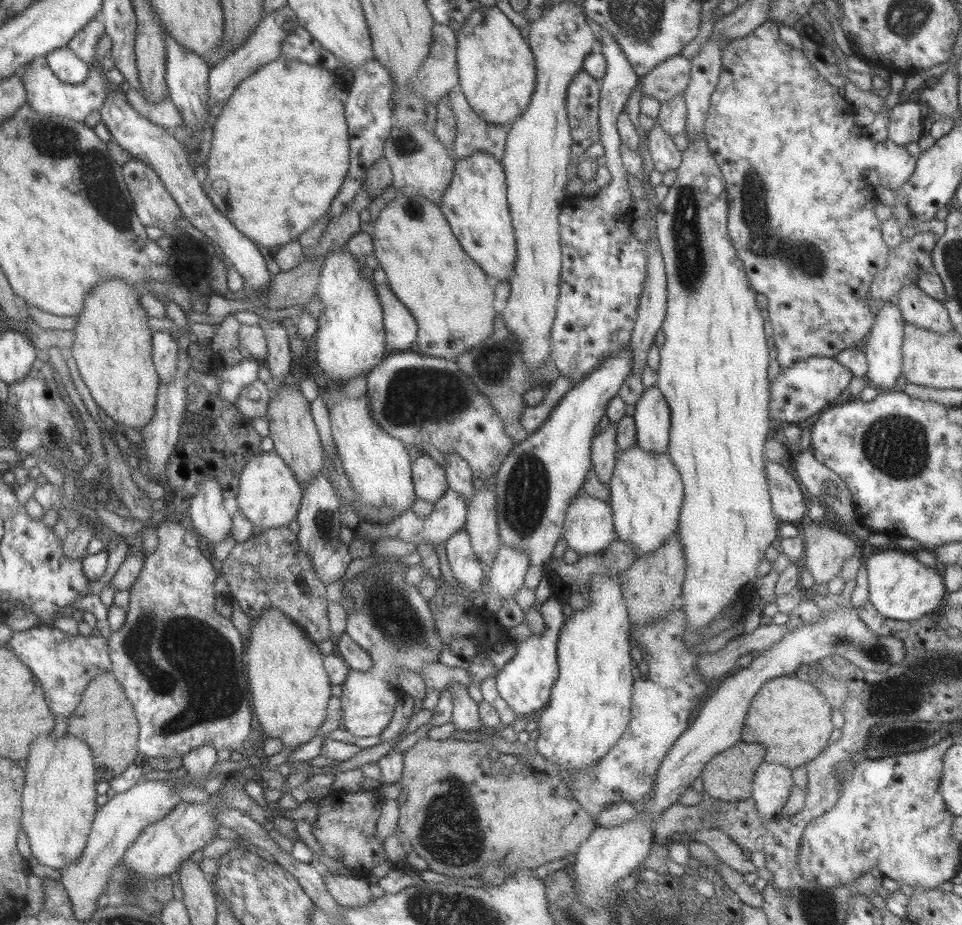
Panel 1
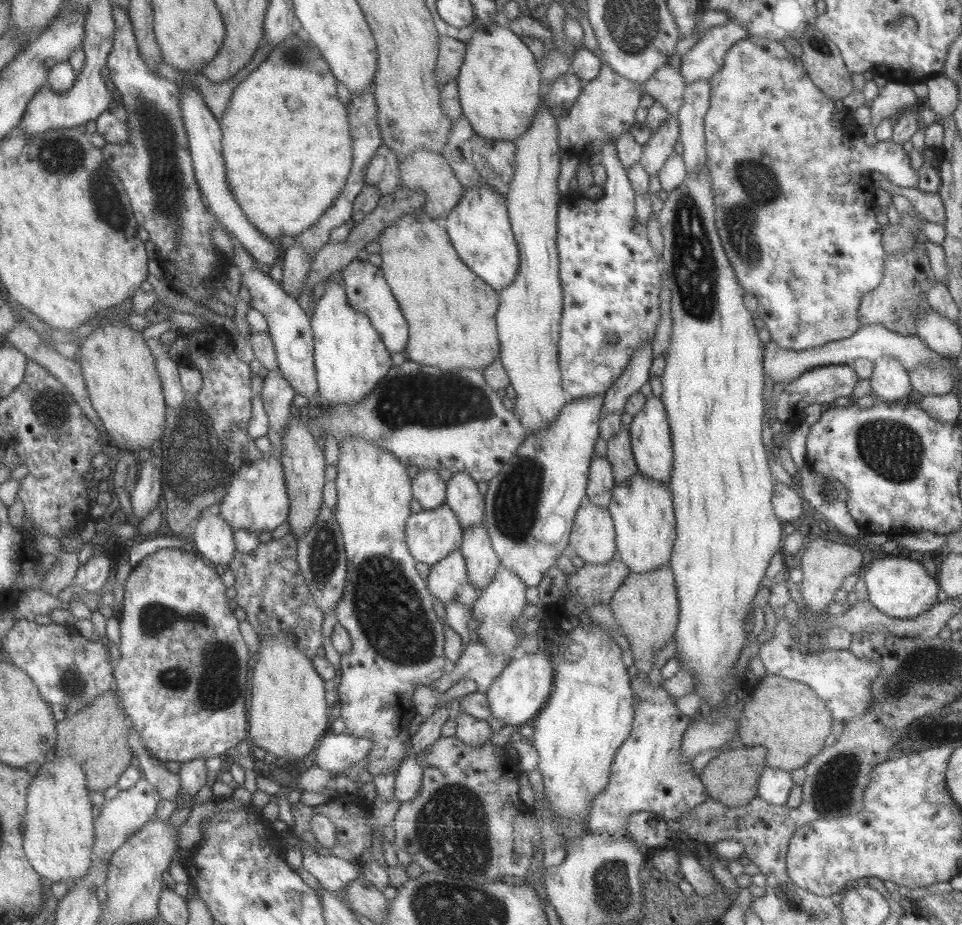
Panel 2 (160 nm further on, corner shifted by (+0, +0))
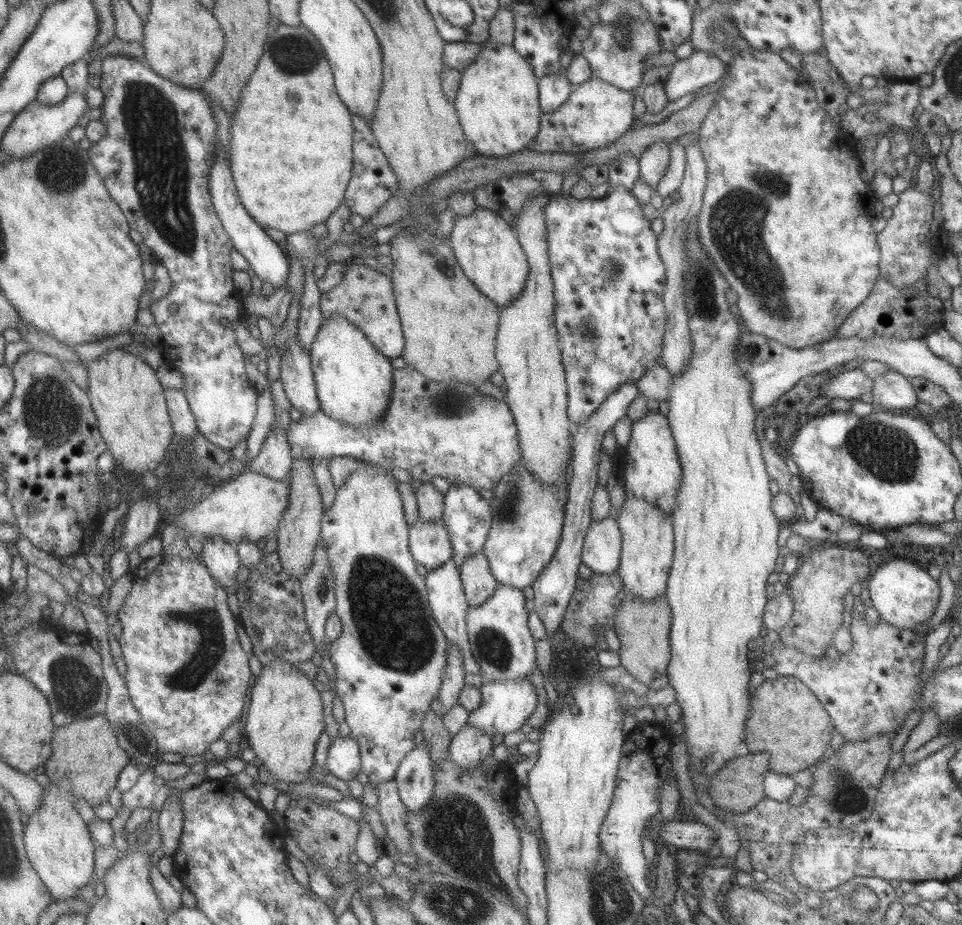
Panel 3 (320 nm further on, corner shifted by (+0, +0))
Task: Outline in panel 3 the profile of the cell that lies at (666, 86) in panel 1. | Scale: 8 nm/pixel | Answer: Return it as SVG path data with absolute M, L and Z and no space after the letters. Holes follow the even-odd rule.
M591 77L580 85L572 87L567 100L558 109L542 113L538 133L528 148L537 152L579 154L604 147L627 131L631 125L633 97L623 91Z

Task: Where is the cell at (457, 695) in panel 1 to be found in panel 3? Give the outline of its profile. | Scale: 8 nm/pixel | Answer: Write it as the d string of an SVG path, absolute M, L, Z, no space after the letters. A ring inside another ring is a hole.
M465 725L457 734L452 735L448 756L458 768L470 770L492 756L492 750L491 736Z

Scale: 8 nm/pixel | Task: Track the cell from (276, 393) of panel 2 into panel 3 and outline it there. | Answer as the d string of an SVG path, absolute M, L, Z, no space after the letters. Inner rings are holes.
M273 422L261 451L251 460L248 471L261 474L271 480L283 480L287 477L291 465L293 465L293 459L289 455L285 431L279 429Z

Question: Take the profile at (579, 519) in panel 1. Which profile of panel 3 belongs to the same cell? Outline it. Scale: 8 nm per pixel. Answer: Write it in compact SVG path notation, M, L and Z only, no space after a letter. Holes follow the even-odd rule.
M613 516L591 522L583 538L581 562L593 573L612 574L619 564L621 543Z

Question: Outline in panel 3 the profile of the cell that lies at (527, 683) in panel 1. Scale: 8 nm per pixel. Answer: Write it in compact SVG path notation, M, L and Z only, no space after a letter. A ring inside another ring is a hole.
M529 677L482 683L479 687L481 704L468 712L465 725L476 728L491 737L495 734L505 735L508 732L519 730L519 727L526 722L529 714L533 712L537 702L537 695L528 680Z

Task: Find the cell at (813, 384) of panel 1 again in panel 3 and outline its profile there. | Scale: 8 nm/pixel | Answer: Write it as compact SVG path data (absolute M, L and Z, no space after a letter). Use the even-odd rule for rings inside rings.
M850 368L843 372L838 372L827 383L823 383L817 392L819 396L829 396L829 398L860 398L862 394L871 393L873 381L861 369Z

